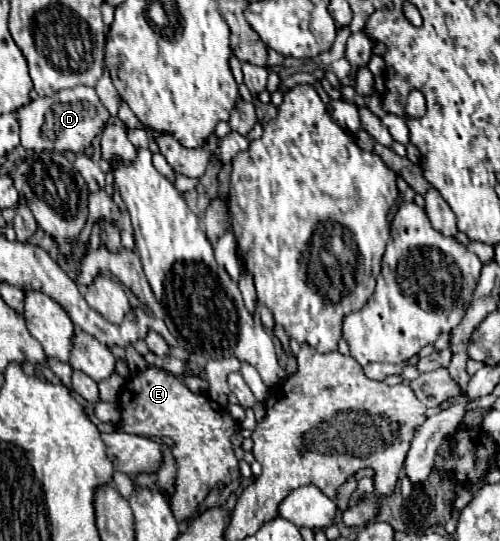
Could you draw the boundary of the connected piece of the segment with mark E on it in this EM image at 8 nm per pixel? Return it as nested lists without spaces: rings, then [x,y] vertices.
[[[148,368],[132,376],[120,394],[122,422],[120,430],[142,436],[166,436],[174,442],[172,456],[178,464],[176,492],[170,498],[172,512],[178,522],[194,516],[204,498],[218,486],[226,486],[240,478],[238,458],[234,456],[230,436],[240,424],[230,418],[226,408],[208,402],[206,396],[190,392],[176,376],[156,368]]]

